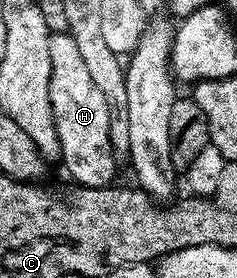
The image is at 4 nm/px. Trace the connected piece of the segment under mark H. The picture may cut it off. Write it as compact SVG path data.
M50 34L49 53L51 57L51 81L49 92L51 93L51 109L55 117L55 129L59 133L59 145L61 153L60 162L65 162L69 175L74 184L83 187L107 187L114 182L117 175L118 156L113 150L113 142L109 136L109 110L107 101L103 101L103 93L99 93L99 85L91 81L91 73L87 65L83 65L83 57L75 41L66 34Z

